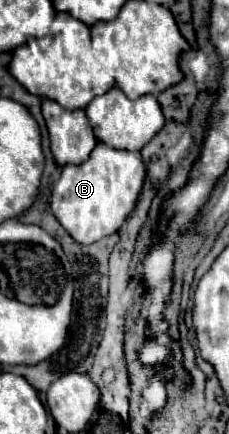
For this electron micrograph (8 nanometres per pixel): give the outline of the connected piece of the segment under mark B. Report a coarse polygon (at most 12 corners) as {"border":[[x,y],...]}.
{"border":[[140,153],[66,165],[52,213],[76,243],[116,233],[142,191]]}

